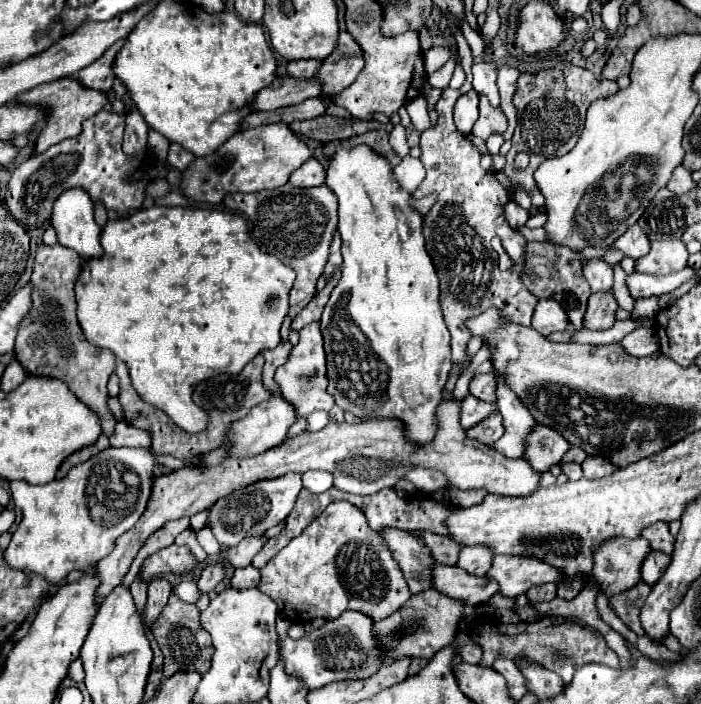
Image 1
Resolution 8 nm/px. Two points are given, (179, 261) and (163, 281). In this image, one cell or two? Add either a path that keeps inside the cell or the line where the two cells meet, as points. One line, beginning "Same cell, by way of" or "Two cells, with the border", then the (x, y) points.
Same cell, by way of (176, 274)

